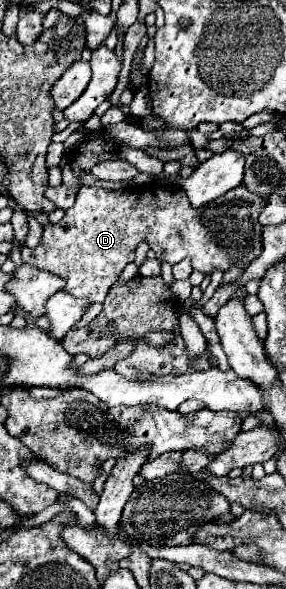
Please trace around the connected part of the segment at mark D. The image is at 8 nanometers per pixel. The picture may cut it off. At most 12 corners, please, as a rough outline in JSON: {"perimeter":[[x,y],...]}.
{"perimeter":[[180,185],[80,187],[22,259],[102,303],[146,239],[158,261],[248,265],[268,197],[192,207]]}

